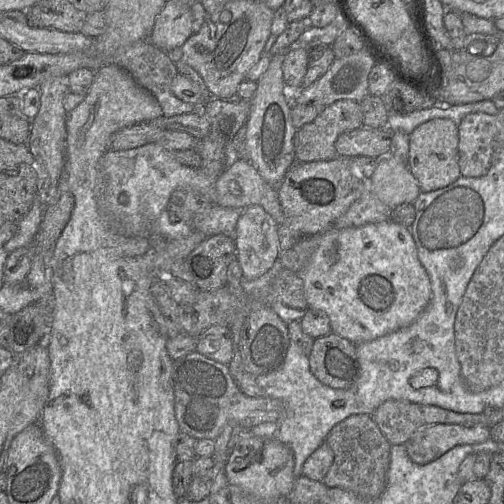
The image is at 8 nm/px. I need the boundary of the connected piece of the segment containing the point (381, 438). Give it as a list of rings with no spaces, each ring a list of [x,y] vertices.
[[[371,415],[349,416],[331,429],[324,443],[334,453],[333,463],[322,480],[326,486],[341,488],[363,500],[375,500],[383,493],[392,445]]]

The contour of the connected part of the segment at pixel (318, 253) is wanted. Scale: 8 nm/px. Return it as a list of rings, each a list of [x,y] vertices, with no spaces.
[[[392,220],[328,230],[319,234],[319,244],[301,273],[308,308],[323,311],[329,318],[331,332],[355,345],[374,340],[411,324],[431,299],[430,279],[419,262],[409,228]]]

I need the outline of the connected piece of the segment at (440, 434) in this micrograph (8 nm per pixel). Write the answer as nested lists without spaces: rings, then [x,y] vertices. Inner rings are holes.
[[[440,423],[420,428],[403,444],[414,463],[425,465],[456,445],[482,443],[489,438],[490,428],[486,425],[466,427]]]

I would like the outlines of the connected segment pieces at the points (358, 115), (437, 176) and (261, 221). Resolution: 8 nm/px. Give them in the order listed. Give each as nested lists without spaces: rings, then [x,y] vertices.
[[[338,100],[324,107],[310,123],[296,131],[294,137],[295,158],[302,163],[332,160],[337,157],[335,141],[344,132],[363,126],[363,114],[360,103],[353,100]]]
[[[434,118],[417,126],[409,135],[407,166],[418,182],[420,192],[427,193],[444,188],[460,176],[458,165],[458,129],[447,118]]]
[[[254,205],[243,210],[236,226],[236,258],[246,280],[254,280],[278,260],[281,253],[278,225],[264,209]]]

